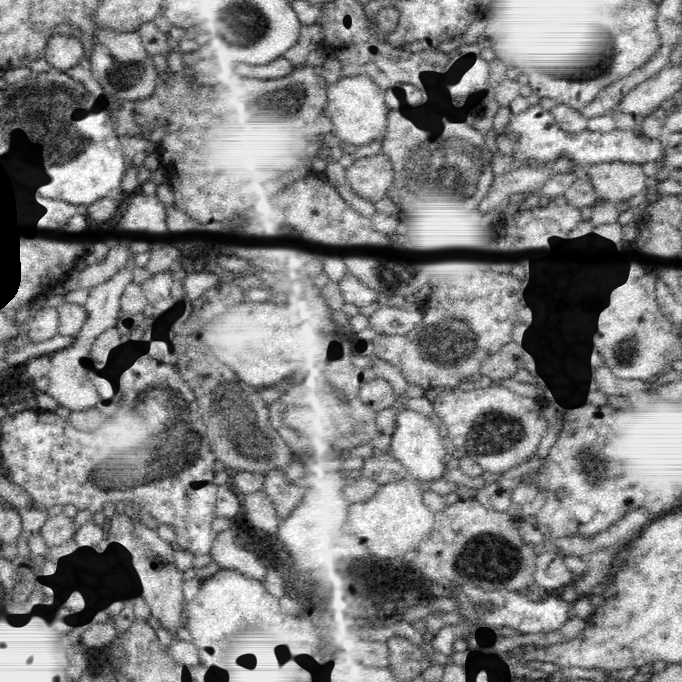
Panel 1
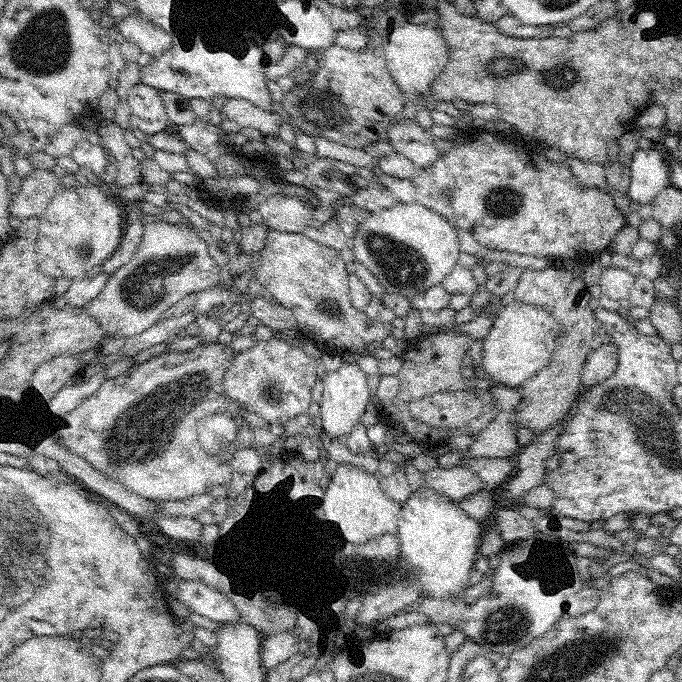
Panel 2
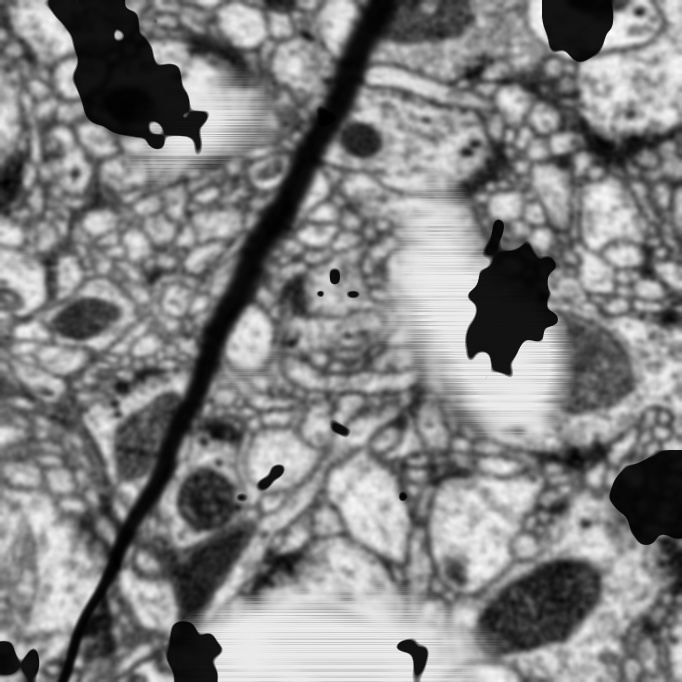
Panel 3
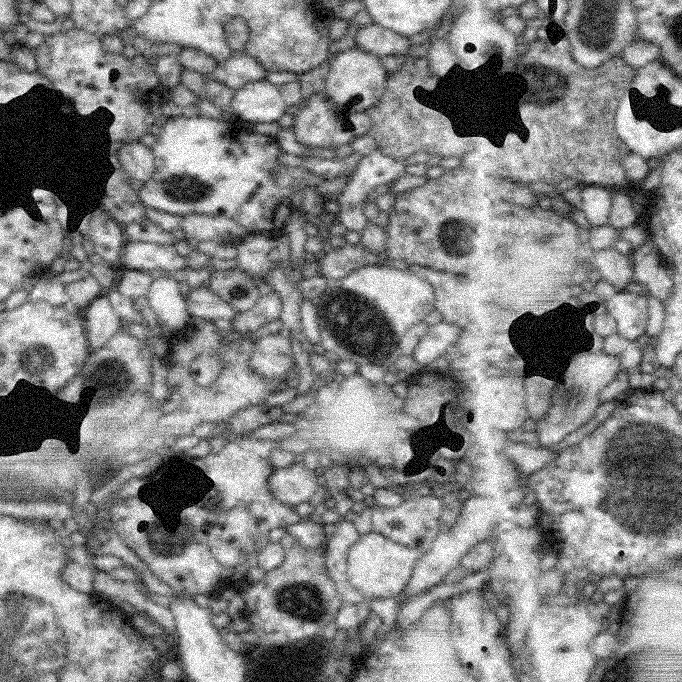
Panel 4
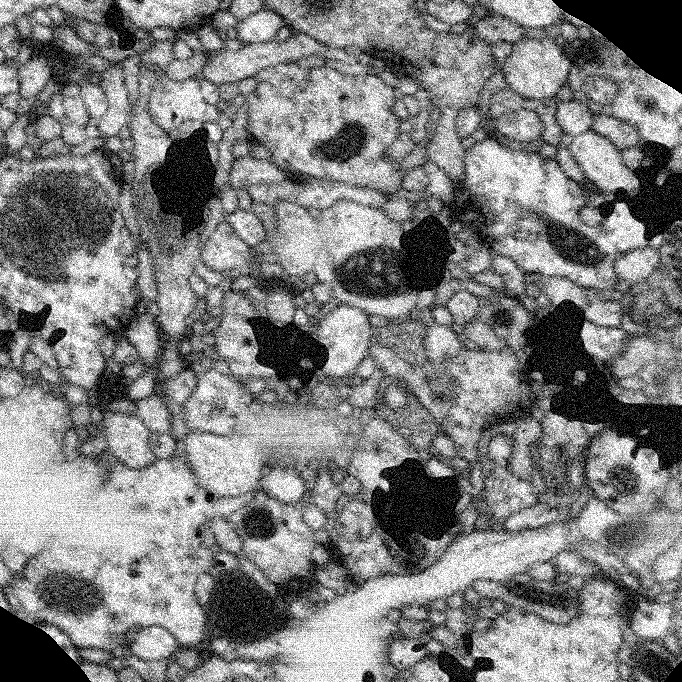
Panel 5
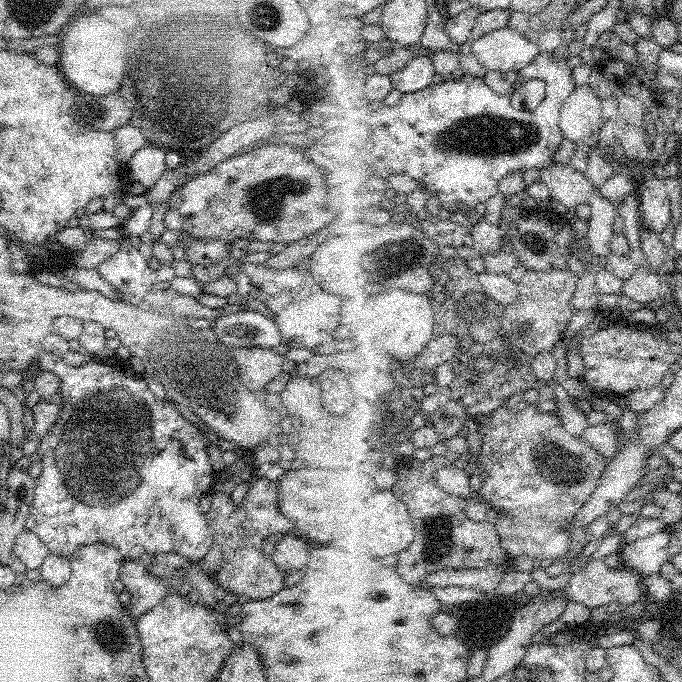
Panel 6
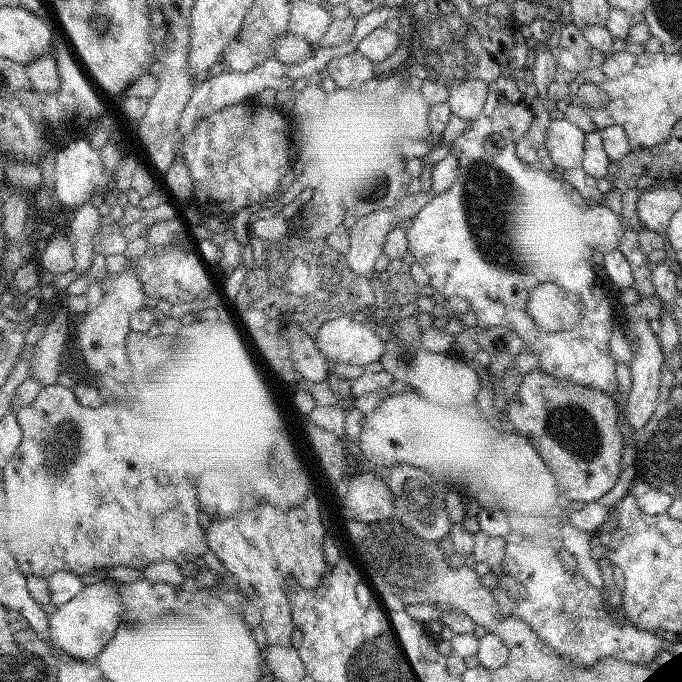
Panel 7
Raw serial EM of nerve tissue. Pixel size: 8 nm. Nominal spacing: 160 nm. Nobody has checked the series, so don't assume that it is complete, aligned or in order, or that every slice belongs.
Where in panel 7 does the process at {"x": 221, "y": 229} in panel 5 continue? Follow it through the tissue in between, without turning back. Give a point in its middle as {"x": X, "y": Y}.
{"x": 368, "y": 498}

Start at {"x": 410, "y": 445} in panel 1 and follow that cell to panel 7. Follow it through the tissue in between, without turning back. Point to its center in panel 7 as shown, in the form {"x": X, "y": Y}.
{"x": 349, "y": 340}

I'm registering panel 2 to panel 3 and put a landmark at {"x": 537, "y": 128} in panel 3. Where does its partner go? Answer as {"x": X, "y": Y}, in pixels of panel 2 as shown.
{"x": 663, "y": 205}

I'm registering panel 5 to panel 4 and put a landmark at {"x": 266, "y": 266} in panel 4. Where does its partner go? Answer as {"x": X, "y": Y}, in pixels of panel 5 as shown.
{"x": 490, "y": 281}

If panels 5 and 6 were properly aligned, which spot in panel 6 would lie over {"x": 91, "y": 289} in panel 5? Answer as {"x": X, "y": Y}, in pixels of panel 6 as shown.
{"x": 174, "y": 473}

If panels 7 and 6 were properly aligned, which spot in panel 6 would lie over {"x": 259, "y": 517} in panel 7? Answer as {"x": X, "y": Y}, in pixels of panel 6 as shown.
{"x": 259, "y": 544}

